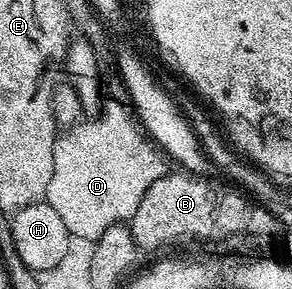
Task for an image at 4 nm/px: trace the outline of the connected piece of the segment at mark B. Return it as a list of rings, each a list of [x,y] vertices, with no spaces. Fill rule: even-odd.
[[[185,170],[176,171],[167,171],[148,186],[144,198],[140,198],[140,206],[136,206],[136,214],[128,221],[139,249],[162,248],[173,240],[194,240],[215,231],[214,211],[218,202],[216,192],[210,189],[210,180]]]

